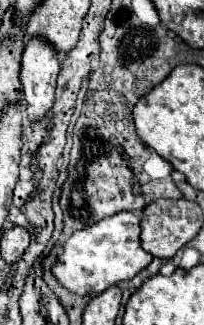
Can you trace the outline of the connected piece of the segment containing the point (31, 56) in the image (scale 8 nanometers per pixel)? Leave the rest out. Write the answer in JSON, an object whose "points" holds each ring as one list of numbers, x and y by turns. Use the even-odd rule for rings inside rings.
{"points":[[32,36,22,54,20,82,30,122,42,118,54,104,56,76,60,72,58,52,46,38]]}

